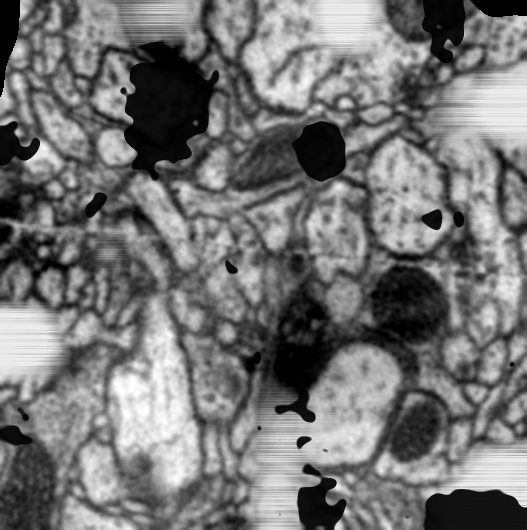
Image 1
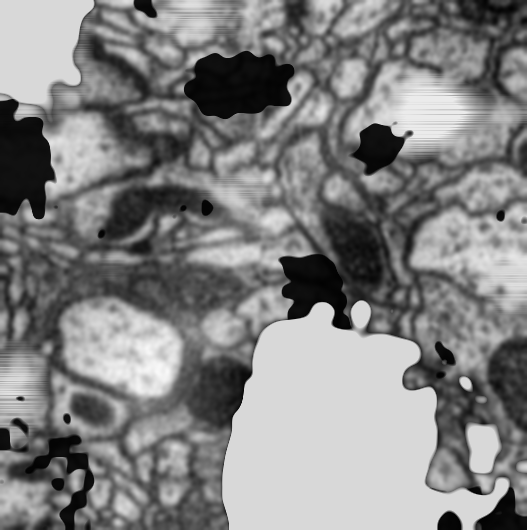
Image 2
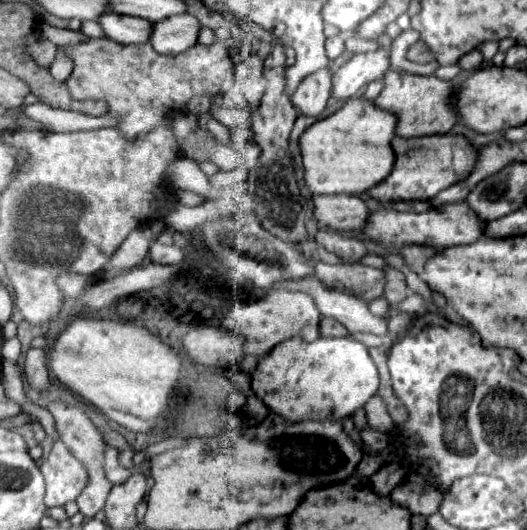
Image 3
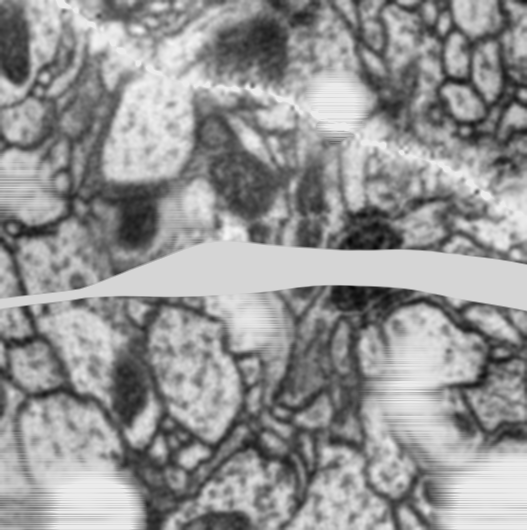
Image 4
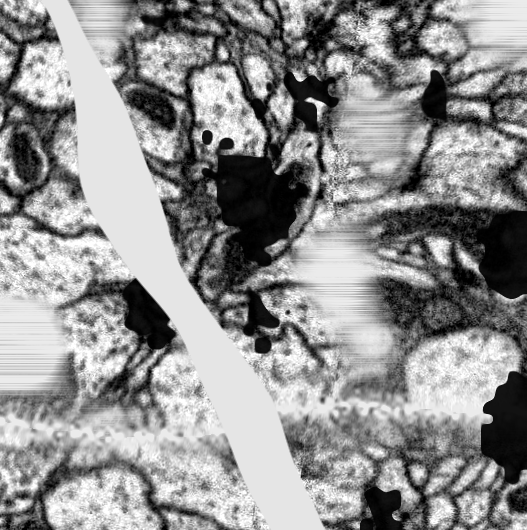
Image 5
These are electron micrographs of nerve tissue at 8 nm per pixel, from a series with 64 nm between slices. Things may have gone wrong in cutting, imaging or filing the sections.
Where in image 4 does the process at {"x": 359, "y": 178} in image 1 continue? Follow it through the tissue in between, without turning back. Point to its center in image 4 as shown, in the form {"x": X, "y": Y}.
{"x": 248, "y": 365}

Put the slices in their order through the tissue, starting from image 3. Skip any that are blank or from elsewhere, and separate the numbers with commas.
3, 4, 5, 2, 1

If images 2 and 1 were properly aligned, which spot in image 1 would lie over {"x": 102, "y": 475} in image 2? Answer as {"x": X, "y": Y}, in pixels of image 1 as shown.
{"x": 478, "y": 431}

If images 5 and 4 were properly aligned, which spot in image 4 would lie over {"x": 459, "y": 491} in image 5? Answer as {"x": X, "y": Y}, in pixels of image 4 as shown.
{"x": 30, "y": 137}

